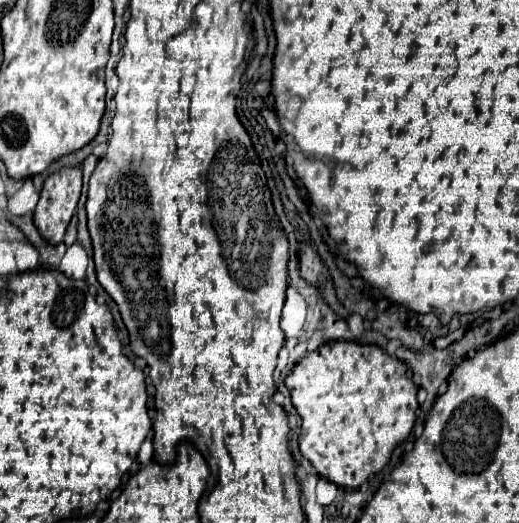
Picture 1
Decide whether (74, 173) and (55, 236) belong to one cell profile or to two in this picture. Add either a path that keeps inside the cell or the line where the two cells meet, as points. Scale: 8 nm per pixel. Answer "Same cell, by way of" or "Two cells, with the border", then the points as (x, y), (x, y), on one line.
Same cell, by way of (64, 180), (56, 231)

